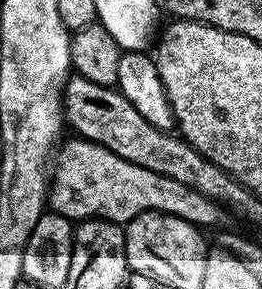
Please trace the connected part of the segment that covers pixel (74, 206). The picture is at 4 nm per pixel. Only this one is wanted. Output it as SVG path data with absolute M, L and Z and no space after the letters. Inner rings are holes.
M73 140L61 146L62 154L60 149L48 186L49 208L72 223L88 221L91 217L129 223L141 213L152 212L171 213L173 217L199 227L214 225L221 219L223 210L200 191L184 183L176 183L176 179L156 171L148 171L136 163L128 163L128 159L120 159L120 155L94 141Z

